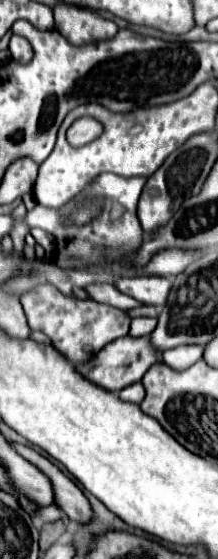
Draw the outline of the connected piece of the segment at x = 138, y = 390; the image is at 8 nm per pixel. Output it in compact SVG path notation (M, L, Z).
M133 383L129 387L125 387L123 391L119 391L119 399L121 401L129 401L129 403L141 403L145 397L145 389L141 383Z

